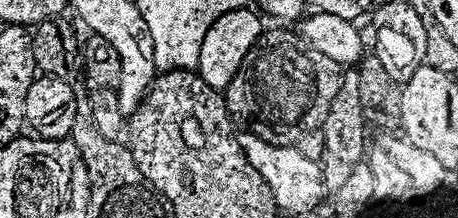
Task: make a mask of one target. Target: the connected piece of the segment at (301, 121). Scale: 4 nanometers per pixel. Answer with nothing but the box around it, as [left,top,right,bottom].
[224,26,343,146]

